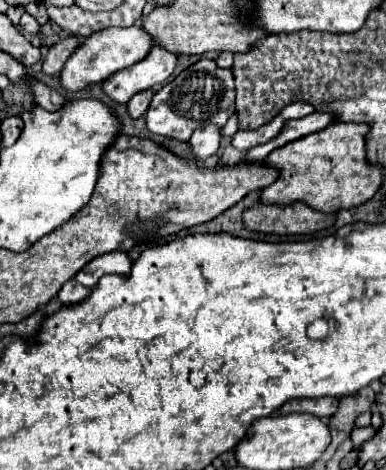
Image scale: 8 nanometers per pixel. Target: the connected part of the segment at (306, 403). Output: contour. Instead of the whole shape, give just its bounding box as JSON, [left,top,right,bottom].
[281,396,339,420]

